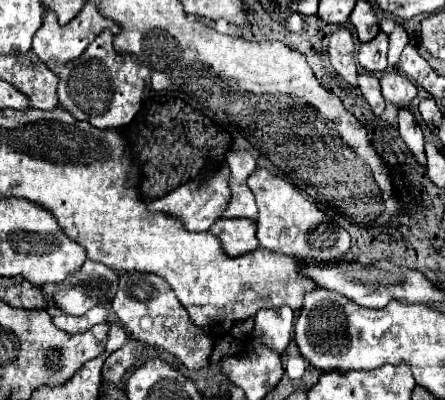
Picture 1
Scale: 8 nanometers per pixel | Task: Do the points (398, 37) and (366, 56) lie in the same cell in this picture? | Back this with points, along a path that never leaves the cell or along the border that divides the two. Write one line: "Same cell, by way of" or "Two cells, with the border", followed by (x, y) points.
Two cells, with the border (380, 31), (382, 31), (386, 36), (388, 36), (389, 43)

